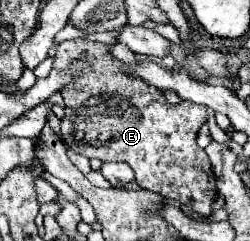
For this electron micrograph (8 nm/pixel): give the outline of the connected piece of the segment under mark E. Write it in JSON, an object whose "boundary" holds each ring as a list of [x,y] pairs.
{"boundary":[[[87,39],[63,41],[57,47],[53,67],[67,67],[71,59],[87,59],[93,63],[93,71],[85,71],[85,75],[77,75],[77,79],[61,89],[65,99],[65,119],[61,121],[63,141],[75,147],[89,159],[101,161],[127,161],[135,171],[135,181],[149,191],[161,193],[169,199],[181,201],[193,207],[201,215],[211,215],[211,205],[217,197],[217,179],[213,175],[213,167],[205,151],[197,145],[199,127],[207,121],[207,107],[195,103],[169,103],[161,91],[121,73],[121,67],[113,67],[113,57],[109,55],[103,43],[91,43]]]}

